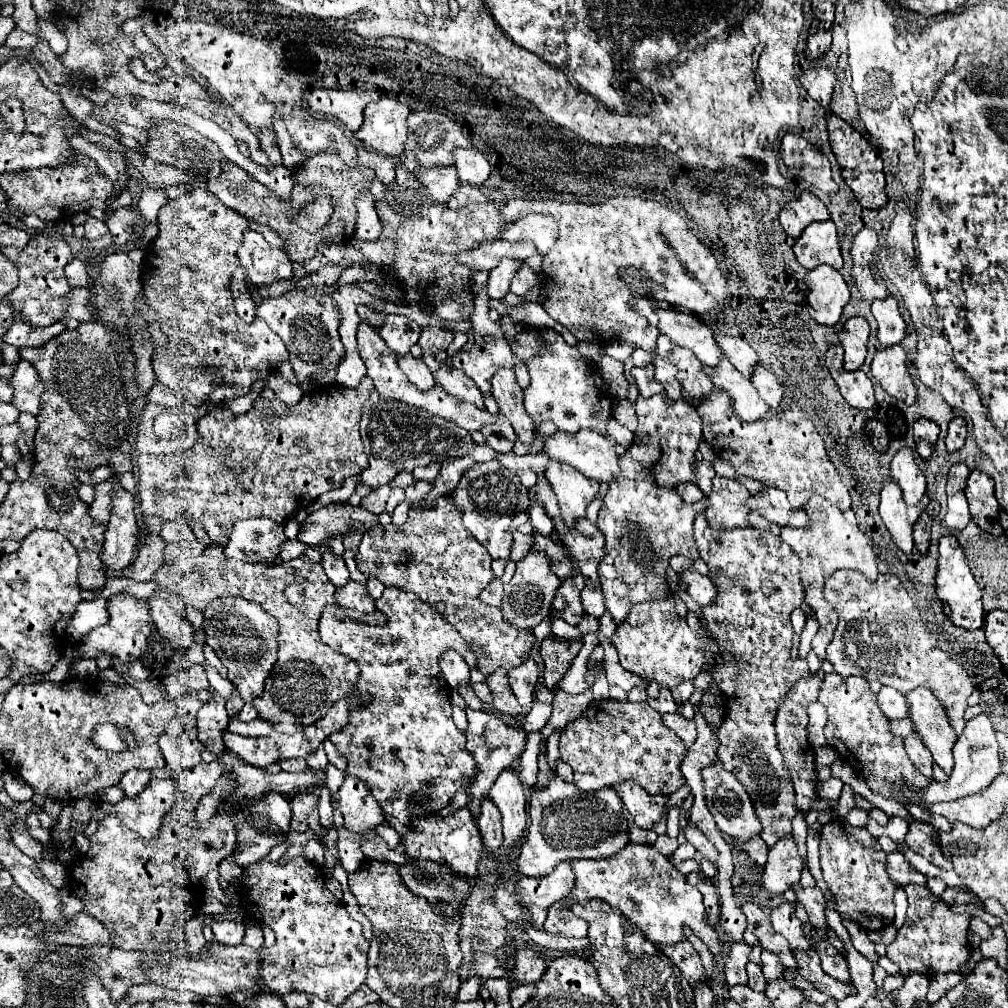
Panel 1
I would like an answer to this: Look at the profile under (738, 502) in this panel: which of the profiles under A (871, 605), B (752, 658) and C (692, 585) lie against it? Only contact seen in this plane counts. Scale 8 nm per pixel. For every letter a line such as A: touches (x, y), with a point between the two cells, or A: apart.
A: apart
B: touches (721, 529)
C: apart

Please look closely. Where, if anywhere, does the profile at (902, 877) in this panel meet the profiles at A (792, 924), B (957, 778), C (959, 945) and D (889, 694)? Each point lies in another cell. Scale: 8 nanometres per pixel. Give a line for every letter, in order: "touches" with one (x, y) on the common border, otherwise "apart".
A: apart
B: apart
C: touches (916, 884)
D: apart

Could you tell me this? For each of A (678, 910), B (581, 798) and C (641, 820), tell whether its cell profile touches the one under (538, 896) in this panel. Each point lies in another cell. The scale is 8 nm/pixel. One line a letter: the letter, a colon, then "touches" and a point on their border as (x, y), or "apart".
A: touches (573, 881)
B: touches (543, 875)
C: apart

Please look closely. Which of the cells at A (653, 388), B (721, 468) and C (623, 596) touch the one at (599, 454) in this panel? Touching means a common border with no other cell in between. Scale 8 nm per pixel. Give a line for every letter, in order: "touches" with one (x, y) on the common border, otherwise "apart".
A: apart
B: apart
C: touches (618, 469)

